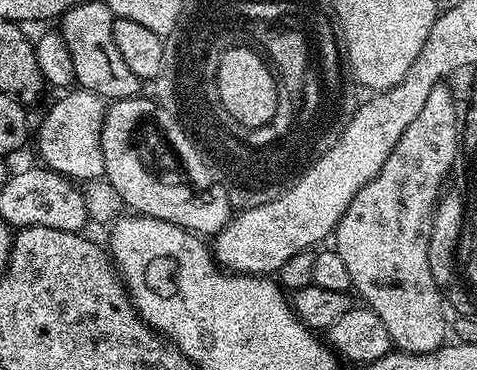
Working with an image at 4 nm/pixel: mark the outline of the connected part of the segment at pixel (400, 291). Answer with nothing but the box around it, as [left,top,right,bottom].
[334,86,459,352]

